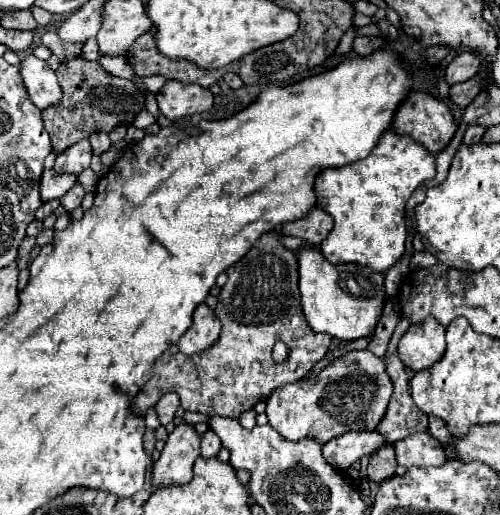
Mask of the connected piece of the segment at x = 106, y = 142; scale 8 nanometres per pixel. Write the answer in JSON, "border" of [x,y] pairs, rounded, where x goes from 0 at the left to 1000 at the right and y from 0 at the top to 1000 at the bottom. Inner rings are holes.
{"border":[[[192,258],[192,262],[180,262],[176,270],[180,270],[184,293],[188,293],[192,301],[204,301],[204,297],[216,293],[216,285],[224,282],[224,274],[220,274],[220,266],[216,266],[212,258]]]}

